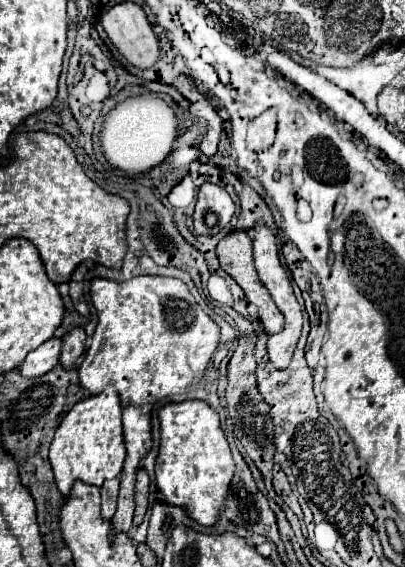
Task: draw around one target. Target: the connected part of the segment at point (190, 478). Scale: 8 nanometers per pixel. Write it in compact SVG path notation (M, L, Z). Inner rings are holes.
M203 400L167 402L157 412L161 424L161 446L155 460L155 482L167 504L183 508L201 526L213 526L223 498L227 494L227 482L235 470L229 444L219 426L217 412Z

